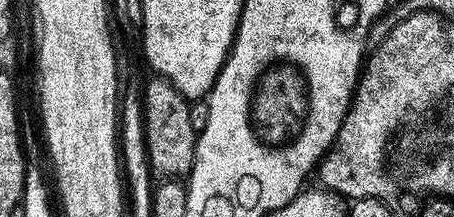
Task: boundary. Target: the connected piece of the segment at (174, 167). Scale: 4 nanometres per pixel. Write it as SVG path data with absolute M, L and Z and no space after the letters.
M158 76L152 77L152 82L142 87L142 114L143 135L146 138L147 161L150 165L150 173L159 180L179 180L190 175L191 165L195 163L195 144L197 134L193 130L190 120L190 108L192 103L184 98L172 82Z

